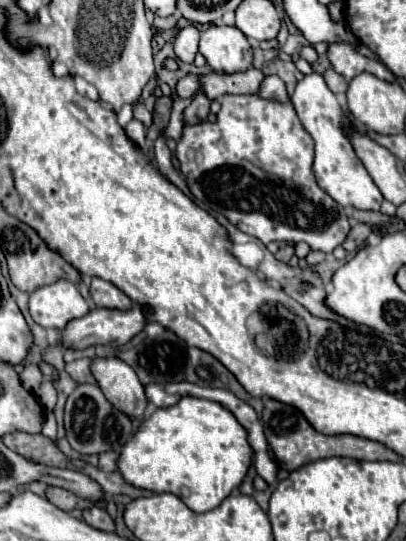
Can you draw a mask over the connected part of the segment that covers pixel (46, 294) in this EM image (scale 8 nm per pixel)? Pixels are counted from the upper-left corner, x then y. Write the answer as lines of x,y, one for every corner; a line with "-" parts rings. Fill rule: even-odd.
56,281
40,287
30,295
30,315
44,329
64,329
72,319
80,319
88,313
84,297
70,281

